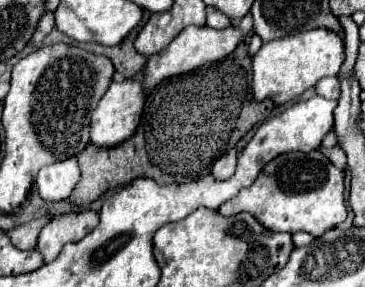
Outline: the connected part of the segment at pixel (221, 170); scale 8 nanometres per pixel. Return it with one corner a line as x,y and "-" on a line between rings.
228,149
212,167
212,175
218,179
228,179
234,175
236,169
236,157
238,157
238,149

